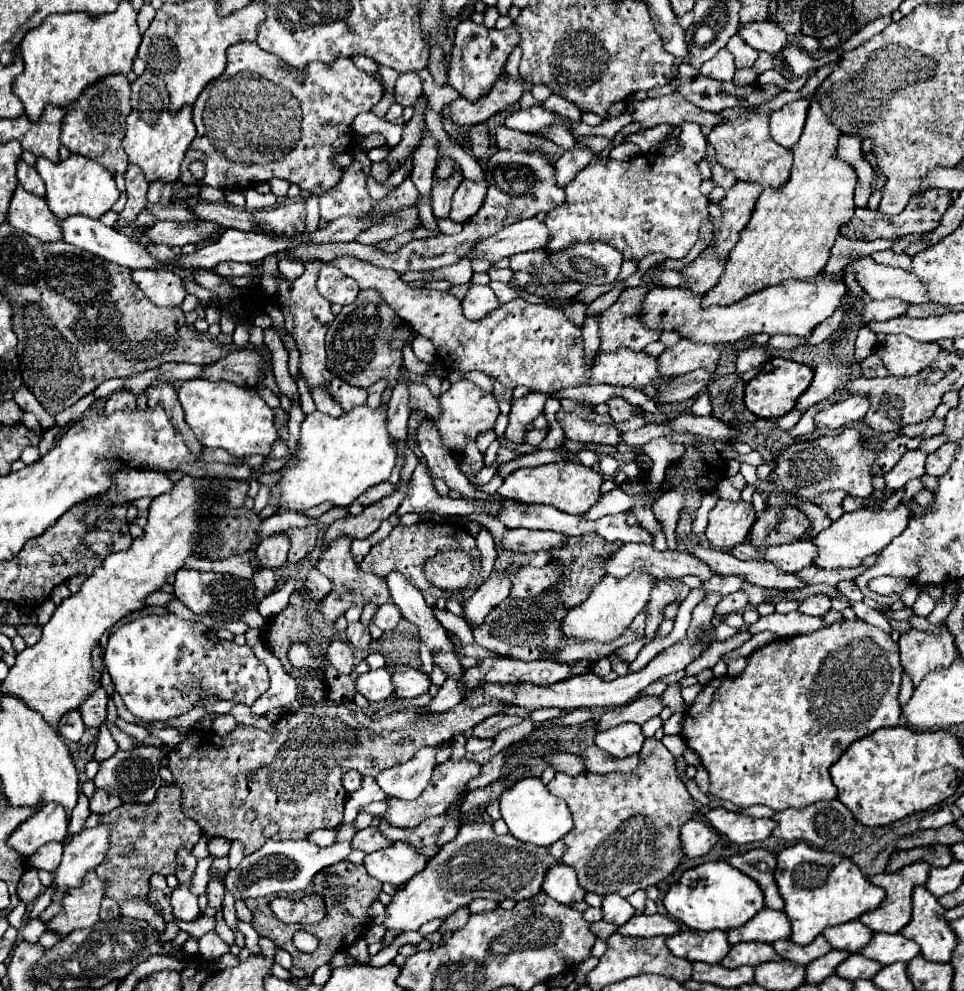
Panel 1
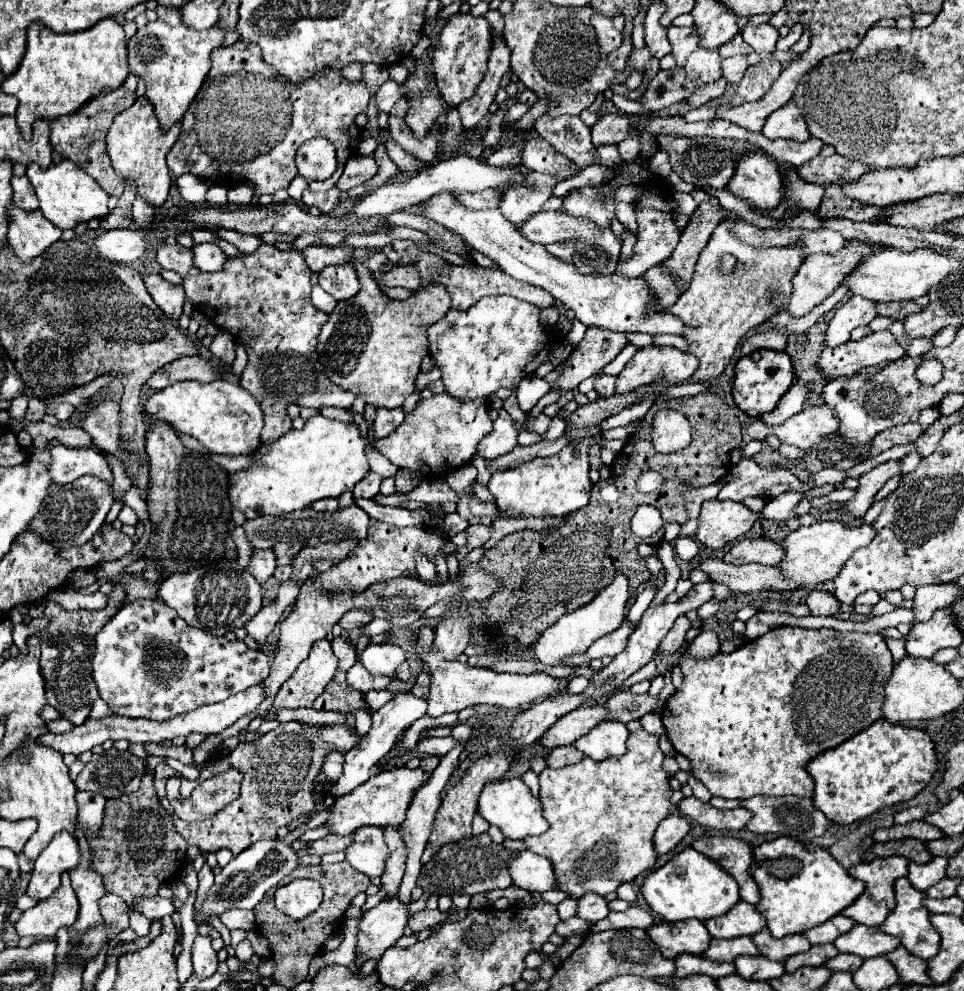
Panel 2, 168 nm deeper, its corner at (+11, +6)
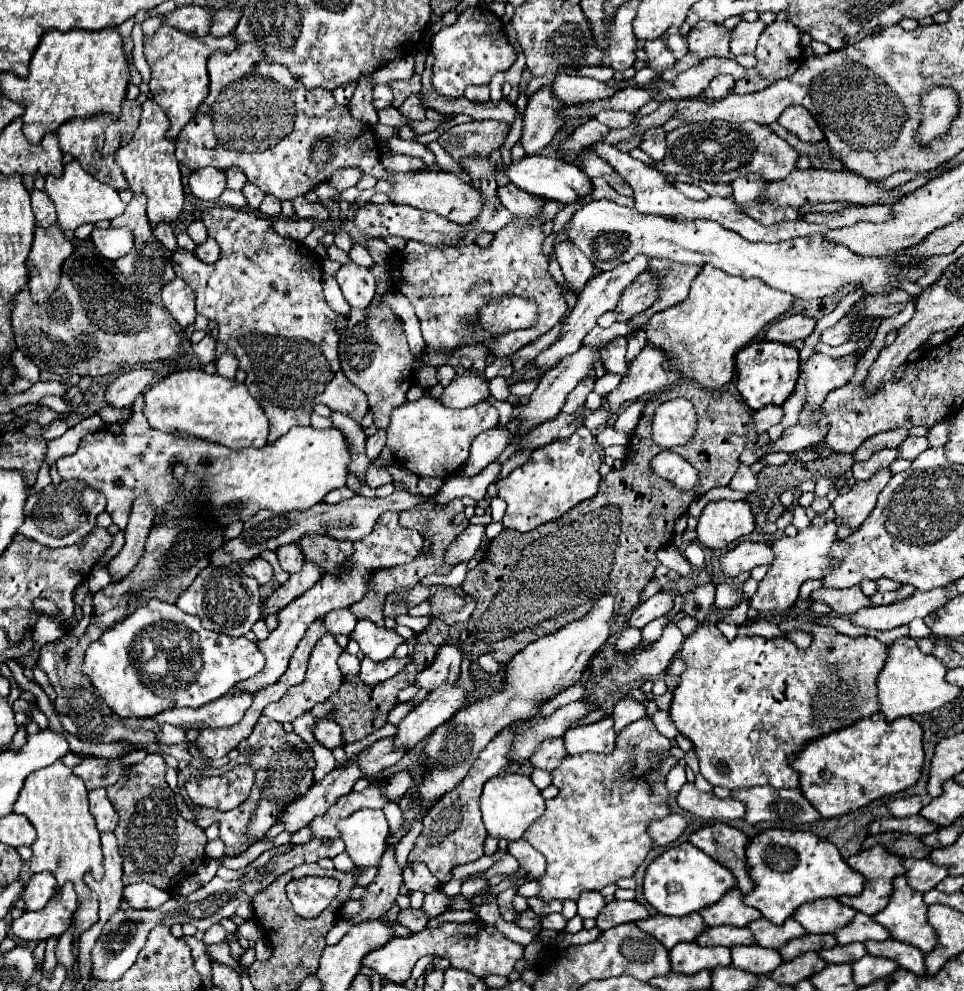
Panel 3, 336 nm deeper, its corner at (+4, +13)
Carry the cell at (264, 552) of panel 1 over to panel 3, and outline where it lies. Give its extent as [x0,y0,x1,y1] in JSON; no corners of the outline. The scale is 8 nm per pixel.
[243,558,273,584]

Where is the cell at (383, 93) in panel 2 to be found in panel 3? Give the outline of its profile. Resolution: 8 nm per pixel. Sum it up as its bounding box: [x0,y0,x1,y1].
[373,84,393,110]

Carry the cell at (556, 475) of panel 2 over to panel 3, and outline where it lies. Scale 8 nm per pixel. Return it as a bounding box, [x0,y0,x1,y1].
[497,426,601,532]

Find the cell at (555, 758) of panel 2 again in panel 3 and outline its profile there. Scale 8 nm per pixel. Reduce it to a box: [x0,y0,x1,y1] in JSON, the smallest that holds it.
[529,738,567,772]

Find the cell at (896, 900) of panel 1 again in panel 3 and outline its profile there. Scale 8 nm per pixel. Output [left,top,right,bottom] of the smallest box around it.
[841,846,905,916]

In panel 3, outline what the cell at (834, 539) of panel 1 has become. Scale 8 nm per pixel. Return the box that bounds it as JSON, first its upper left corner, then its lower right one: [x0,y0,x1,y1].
[749,522,839,612]

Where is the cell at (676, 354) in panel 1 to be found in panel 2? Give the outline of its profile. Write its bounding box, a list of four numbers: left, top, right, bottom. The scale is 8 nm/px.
[616,347,696,395]

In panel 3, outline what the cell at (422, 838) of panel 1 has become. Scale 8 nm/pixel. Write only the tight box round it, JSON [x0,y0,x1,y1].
[351,846,403,924]

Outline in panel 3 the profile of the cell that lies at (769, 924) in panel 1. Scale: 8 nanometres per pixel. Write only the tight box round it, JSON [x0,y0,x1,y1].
[701,888,761,926]

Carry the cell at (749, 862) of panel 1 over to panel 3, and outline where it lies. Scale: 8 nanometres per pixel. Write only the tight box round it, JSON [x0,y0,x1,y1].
[689,822,755,894]

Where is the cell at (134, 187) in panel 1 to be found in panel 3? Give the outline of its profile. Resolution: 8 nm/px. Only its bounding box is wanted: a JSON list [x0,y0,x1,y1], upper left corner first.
[111,194,175,300]

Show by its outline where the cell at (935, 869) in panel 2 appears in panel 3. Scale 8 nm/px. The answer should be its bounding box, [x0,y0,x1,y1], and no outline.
[903,858,947,892]

